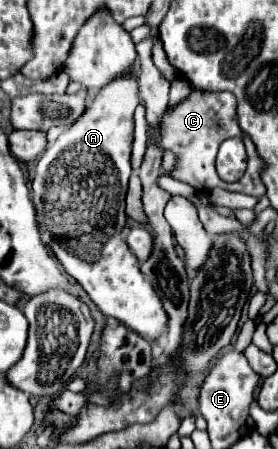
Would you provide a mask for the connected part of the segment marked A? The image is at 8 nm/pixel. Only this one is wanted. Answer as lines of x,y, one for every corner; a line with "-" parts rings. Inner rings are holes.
136,67
104,85
86,113
38,159
32,179
32,203
38,213
42,241
46,245
60,243
68,249
60,251
56,257
98,309
122,321
148,341
158,341
168,331
168,315
152,285
140,273
138,259
120,237
126,225
124,197
132,173
132,115
138,101

